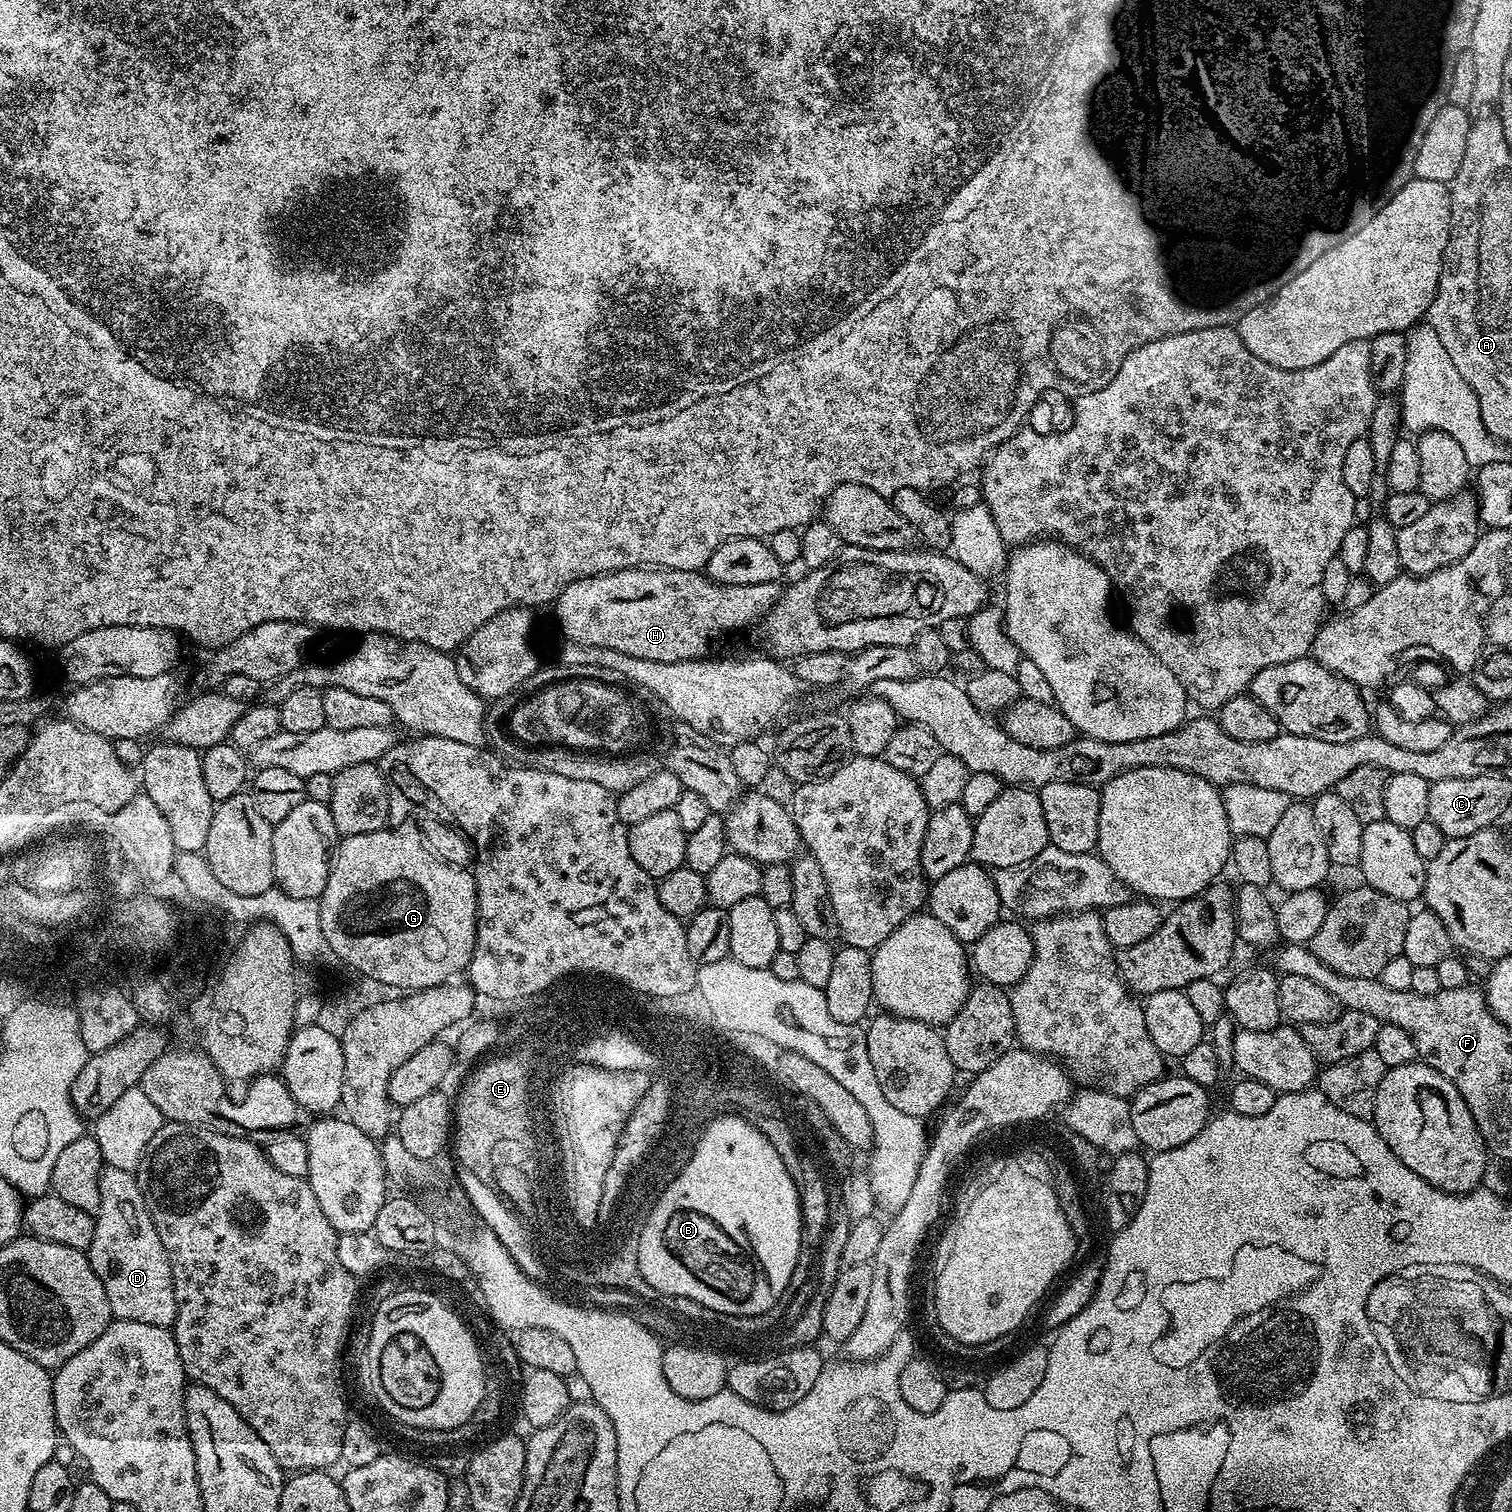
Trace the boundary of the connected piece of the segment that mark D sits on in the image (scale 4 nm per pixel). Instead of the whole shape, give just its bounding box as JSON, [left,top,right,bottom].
[86,1167,176,1329]

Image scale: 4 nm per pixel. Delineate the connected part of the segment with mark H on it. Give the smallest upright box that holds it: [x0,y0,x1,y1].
[554,566,782,662]

